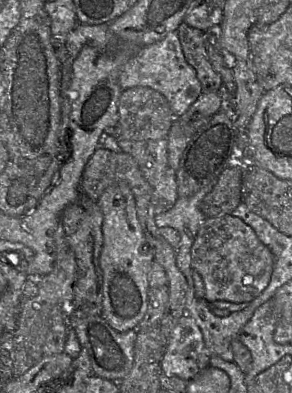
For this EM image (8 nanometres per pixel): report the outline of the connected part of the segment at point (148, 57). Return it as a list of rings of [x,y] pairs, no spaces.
[[[177,31],[163,40],[140,49],[123,66],[119,85],[122,90],[136,86],[150,87],[163,94],[176,118],[181,117],[203,93],[195,69],[185,60]]]

